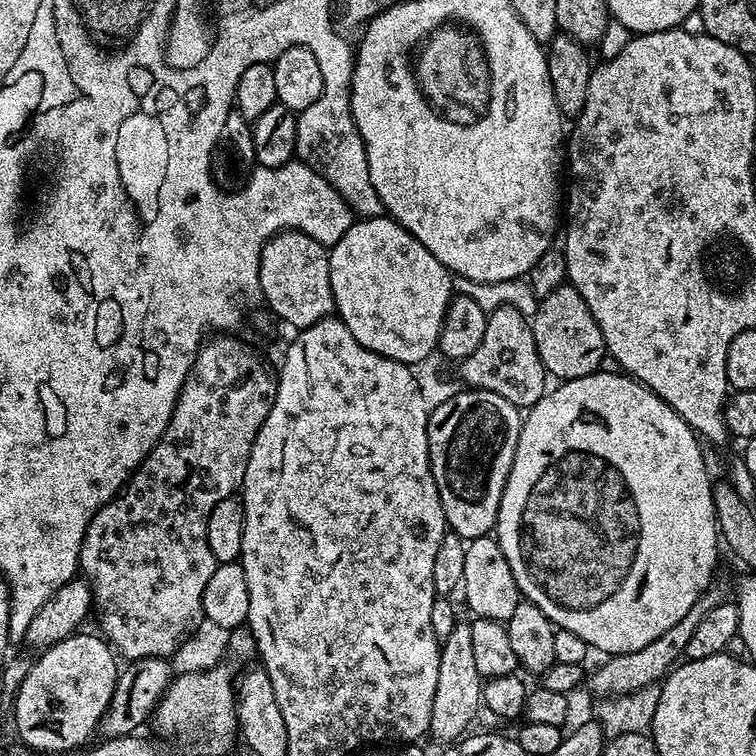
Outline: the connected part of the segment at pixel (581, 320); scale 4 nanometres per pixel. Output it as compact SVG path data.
M565 282L549 296L540 300L536 313L530 317L534 342L544 363L544 371L549 377L557 376L557 381L577 380L586 374L597 371L606 349L602 330L590 314L582 294Z

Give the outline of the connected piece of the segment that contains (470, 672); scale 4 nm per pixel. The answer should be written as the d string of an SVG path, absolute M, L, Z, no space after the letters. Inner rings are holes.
M460 622L457 623L456 629L452 631L450 634L450 638L446 638L440 645L440 661L438 662L438 686L434 686L434 706L430 706L430 724L428 726L428 732L430 736L433 736L436 740L441 740L441 745L448 746L453 742L459 741L461 737L465 735L469 731L468 728L472 724L472 719L475 718L479 712L482 712L482 678L478 674L478 666L474 663L474 649L472 649L472 637L470 635L470 630L472 629L471 623L468 622Z

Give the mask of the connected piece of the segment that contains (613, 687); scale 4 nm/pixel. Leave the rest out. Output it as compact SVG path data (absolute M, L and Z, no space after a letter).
M712 590L703 592L698 598L698 602L694 602L694 606L690 606L690 610L686 610L685 616L679 622L674 622L674 626L670 626L670 630L666 630L666 634L662 634L662 638L654 638L654 642L650 642L650 646L642 646L642 650L623 652L620 656L609 655L605 659L608 661L593 676L592 673L590 676L590 684L592 680L592 688L597 692L596 696L600 698L622 696L641 690L642 687L659 685L672 671L677 661L683 657L686 642L690 642L691 635L698 627L698 621L706 615L706 610L710 610L718 603L718 597L714 593L715 591Z

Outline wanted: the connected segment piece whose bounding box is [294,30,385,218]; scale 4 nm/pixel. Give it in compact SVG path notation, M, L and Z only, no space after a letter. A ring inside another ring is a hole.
M339 31L332 32L332 40L297 40L295 47L308 48L314 58L318 58L318 67L322 70L322 94L314 106L306 106L304 112L296 117L296 135L298 137L298 160L314 169L340 195L357 217L385 215L382 198L378 198L378 190L374 190L374 182L370 182L370 166L366 162L366 146L362 142L362 134L358 134L358 126L352 117L352 65L354 63L353 45L348 45Z

